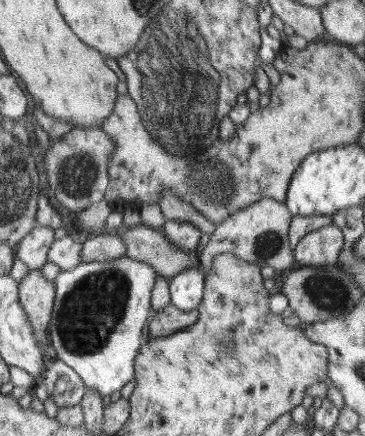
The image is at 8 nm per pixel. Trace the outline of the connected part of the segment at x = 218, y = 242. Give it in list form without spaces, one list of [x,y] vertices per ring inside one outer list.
[[[264,197],[257,203],[242,208],[242,211],[234,212],[224,222],[217,223],[198,259],[202,262],[204,278],[209,275],[215,258],[225,253],[231,253],[251,263],[272,266],[274,270],[284,270],[296,266],[288,240],[292,217],[292,213],[284,201]]]

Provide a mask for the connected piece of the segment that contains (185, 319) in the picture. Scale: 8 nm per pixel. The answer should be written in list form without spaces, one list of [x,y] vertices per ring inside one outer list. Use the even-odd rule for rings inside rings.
[[[172,303],[159,311],[153,312],[149,320],[149,332],[147,336],[167,337],[175,332],[182,331],[186,327],[192,327],[199,320],[198,308],[182,310]]]

